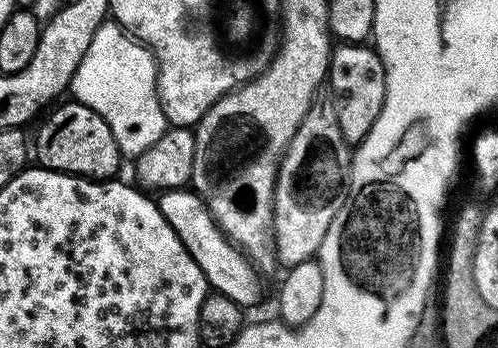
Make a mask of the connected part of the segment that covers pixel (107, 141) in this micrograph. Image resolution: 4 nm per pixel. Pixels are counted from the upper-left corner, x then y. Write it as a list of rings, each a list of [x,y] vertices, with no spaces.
[[[68,100],[60,101],[55,111],[50,113],[38,123],[39,131],[33,138],[33,158],[45,170],[56,170],[62,174],[73,174],[76,178],[89,178],[92,180],[111,180],[116,177],[119,170],[121,155],[117,148],[117,140],[113,140],[113,132],[109,124],[93,108],[83,102]]]

